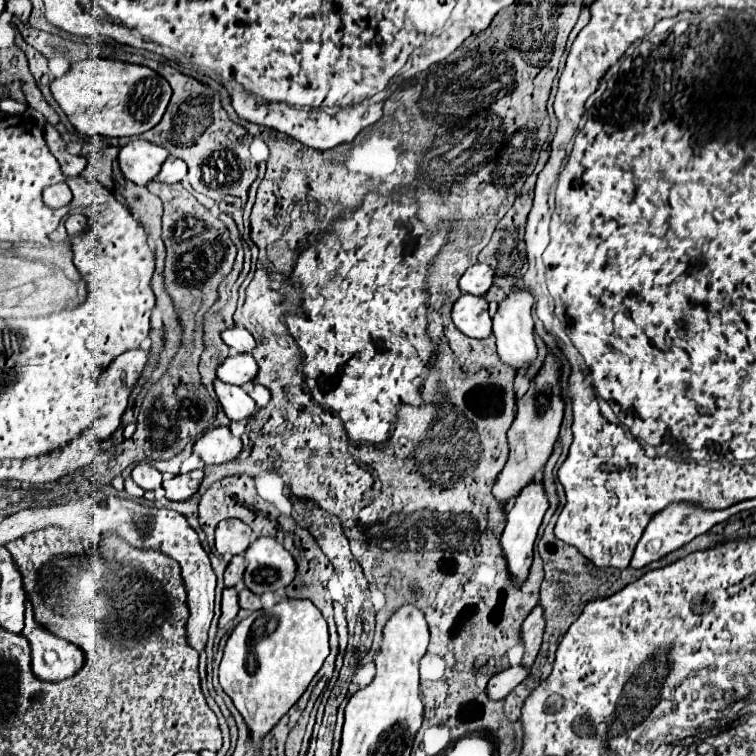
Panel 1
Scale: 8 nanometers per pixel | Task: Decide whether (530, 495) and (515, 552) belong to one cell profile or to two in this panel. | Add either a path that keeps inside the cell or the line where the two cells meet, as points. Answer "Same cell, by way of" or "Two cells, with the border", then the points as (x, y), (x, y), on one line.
Same cell, by way of (518, 545)

